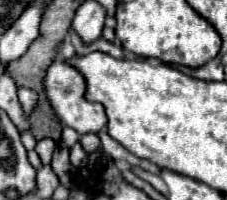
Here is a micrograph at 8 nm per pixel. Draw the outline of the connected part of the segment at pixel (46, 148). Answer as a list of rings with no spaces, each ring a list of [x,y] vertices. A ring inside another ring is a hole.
[[[43,138],[43,140],[39,140],[37,142],[37,146],[35,146],[35,152],[39,154],[39,158],[41,158],[41,162],[43,164],[49,164],[51,162],[51,154],[53,154],[53,150],[55,150],[55,142],[51,142],[51,138]]]

